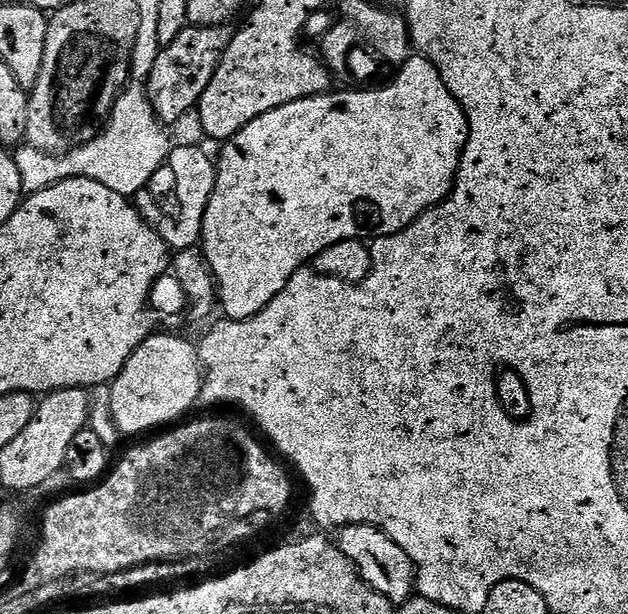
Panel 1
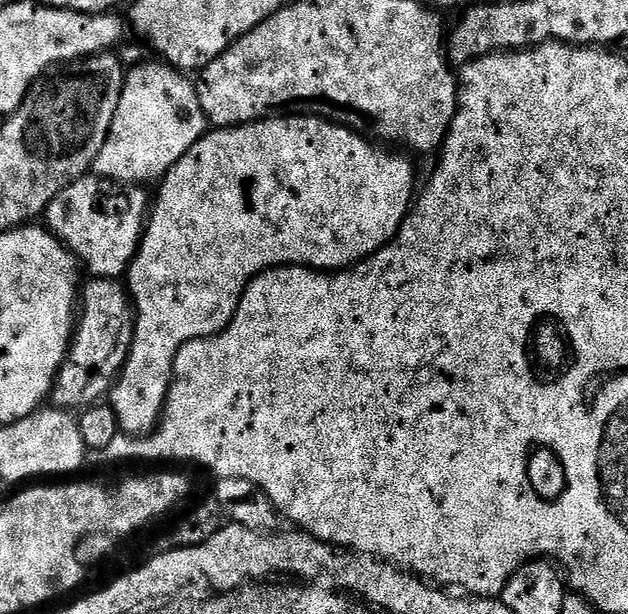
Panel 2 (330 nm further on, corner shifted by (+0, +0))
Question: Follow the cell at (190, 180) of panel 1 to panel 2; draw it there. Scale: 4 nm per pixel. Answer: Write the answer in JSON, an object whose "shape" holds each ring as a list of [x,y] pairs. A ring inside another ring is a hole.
{"shape":[[[89,174],[82,177],[81,180],[75,180],[70,186],[66,186],[66,190],[60,192],[60,199],[56,201],[54,205],[54,213],[56,216],[49,215],[46,220],[46,227],[49,232],[55,233],[58,239],[74,253],[77,260],[86,269],[87,275],[92,278],[99,278],[102,280],[120,280],[128,271],[128,267],[135,260],[137,252],[139,251],[144,238],[144,232],[146,229],[146,204],[144,208],[144,196],[140,193],[140,190],[132,190],[136,192],[116,192],[117,185],[111,180],[104,179],[103,176],[97,176],[95,174]]]}

